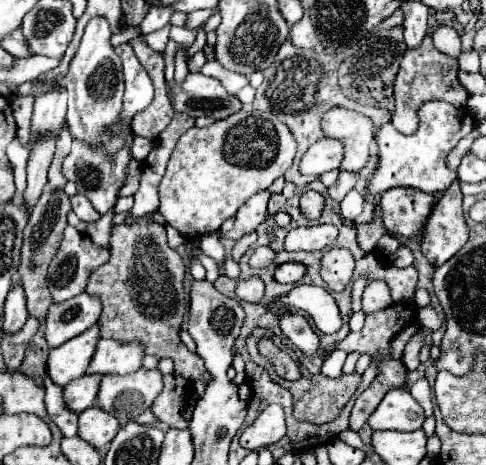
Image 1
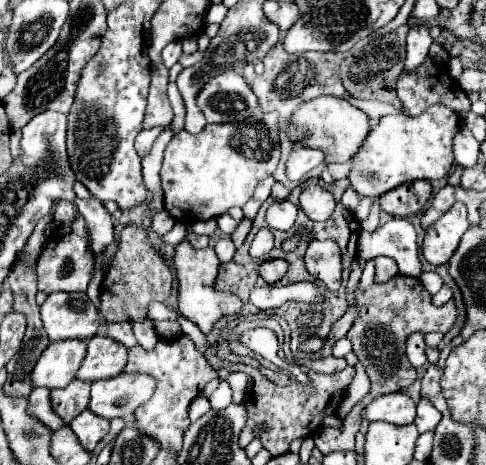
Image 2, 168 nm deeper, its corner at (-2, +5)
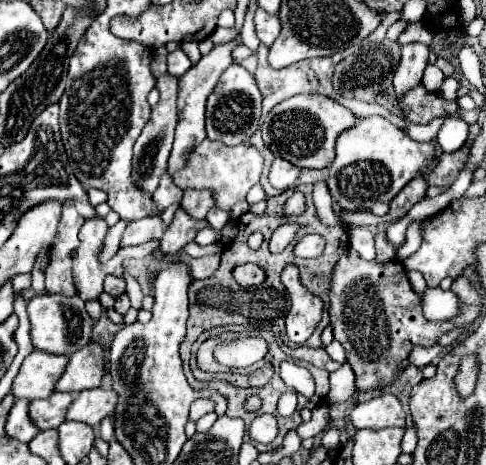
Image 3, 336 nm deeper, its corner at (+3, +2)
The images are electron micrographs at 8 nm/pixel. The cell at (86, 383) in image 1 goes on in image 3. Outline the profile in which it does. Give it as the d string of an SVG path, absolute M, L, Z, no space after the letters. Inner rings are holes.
M53 392L45 400L31 400L29 416L41 430L59 428L59 424L65 422L65 416L67 416L71 402L73 402L73 394Z

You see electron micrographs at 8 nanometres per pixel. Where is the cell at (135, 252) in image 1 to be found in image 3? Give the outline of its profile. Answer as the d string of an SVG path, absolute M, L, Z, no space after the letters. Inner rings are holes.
M195 400L190 406L189 418L191 420L199 420L203 414L209 414L215 410L215 402L213 400Z

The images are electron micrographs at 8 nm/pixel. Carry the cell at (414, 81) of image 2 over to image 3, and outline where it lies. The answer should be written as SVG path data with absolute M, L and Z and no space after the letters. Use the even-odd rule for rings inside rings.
M423 84L407 90L399 98L399 106L403 110L403 116L415 124L427 124L433 118L439 118L439 116L459 110L459 104L455 100L449 102L441 94L425 90Z

